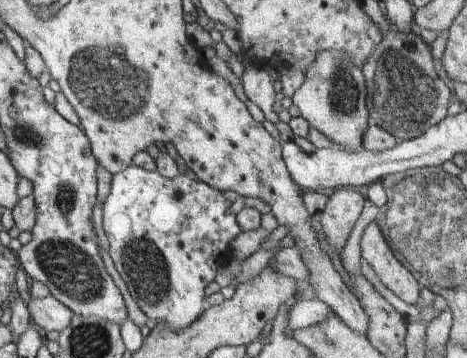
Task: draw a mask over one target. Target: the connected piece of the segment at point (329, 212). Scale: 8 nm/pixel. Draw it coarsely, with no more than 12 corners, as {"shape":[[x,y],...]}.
{"shape":[[357,188],[328,192],[319,226],[337,256],[359,218]]}

